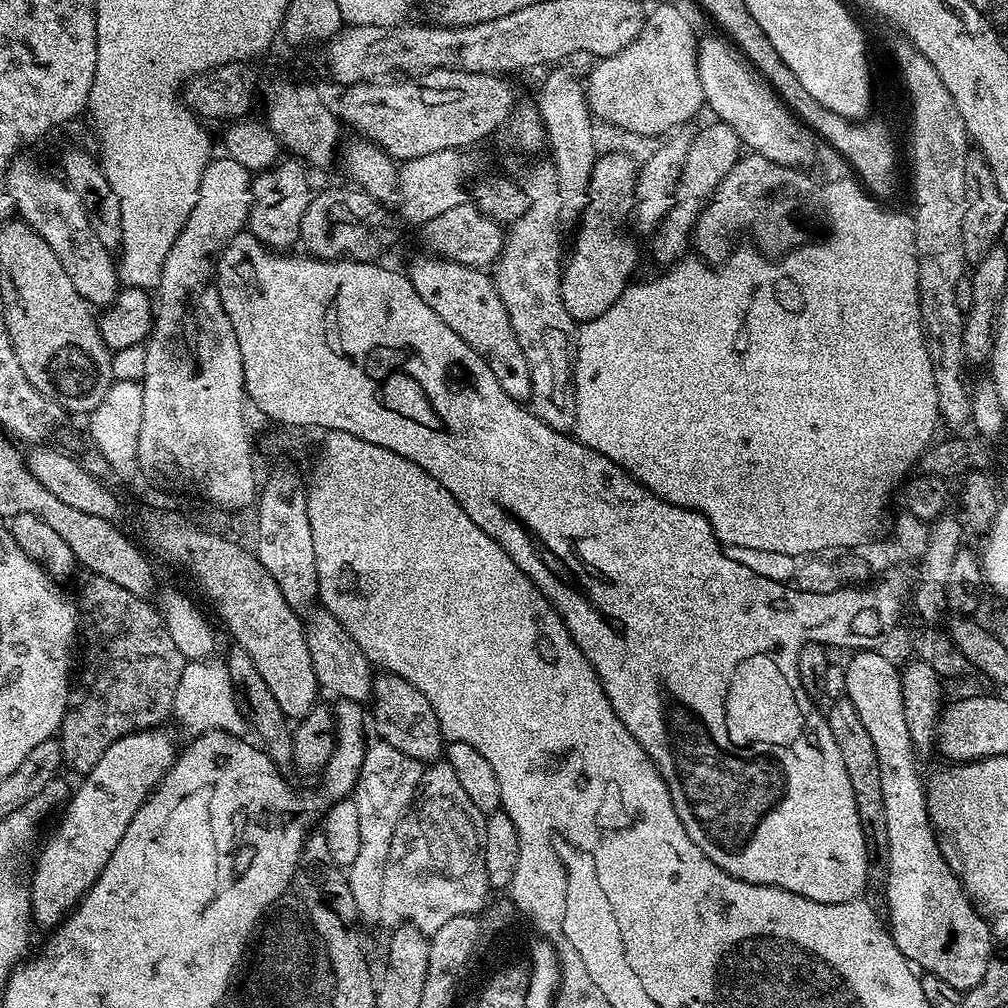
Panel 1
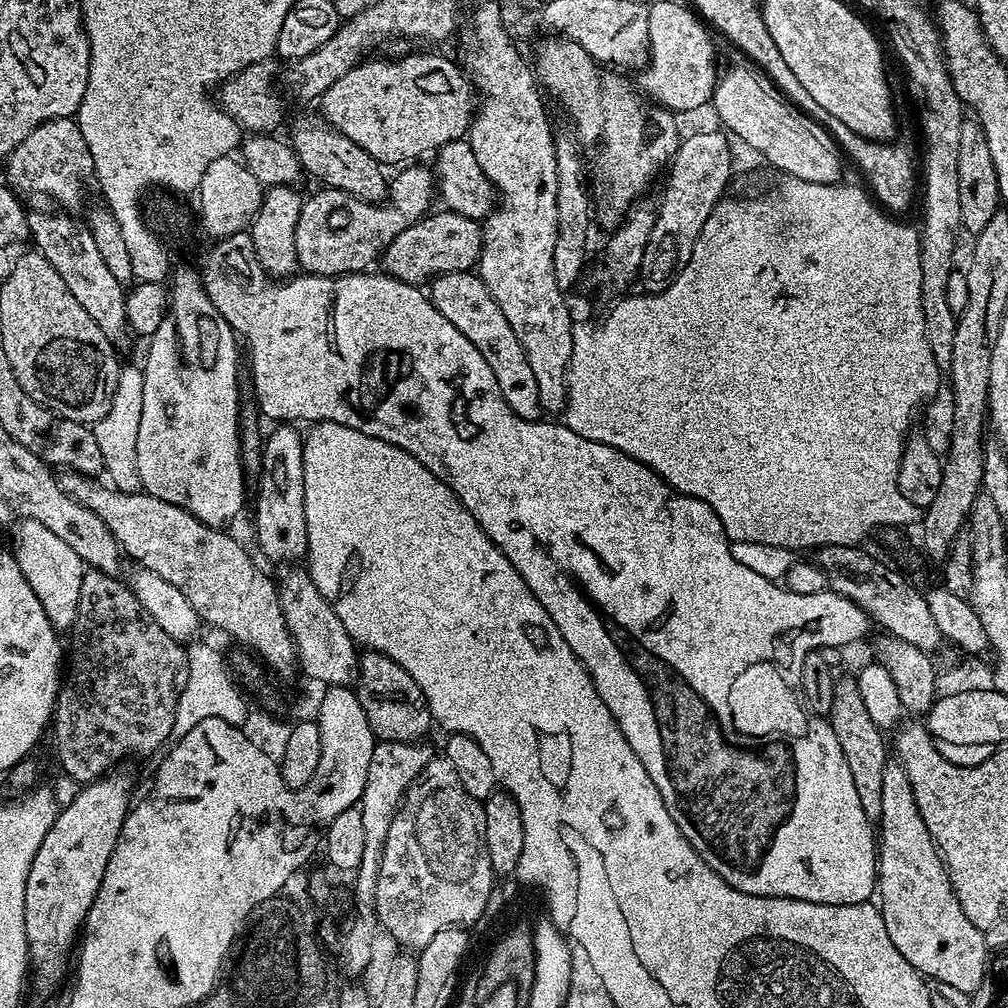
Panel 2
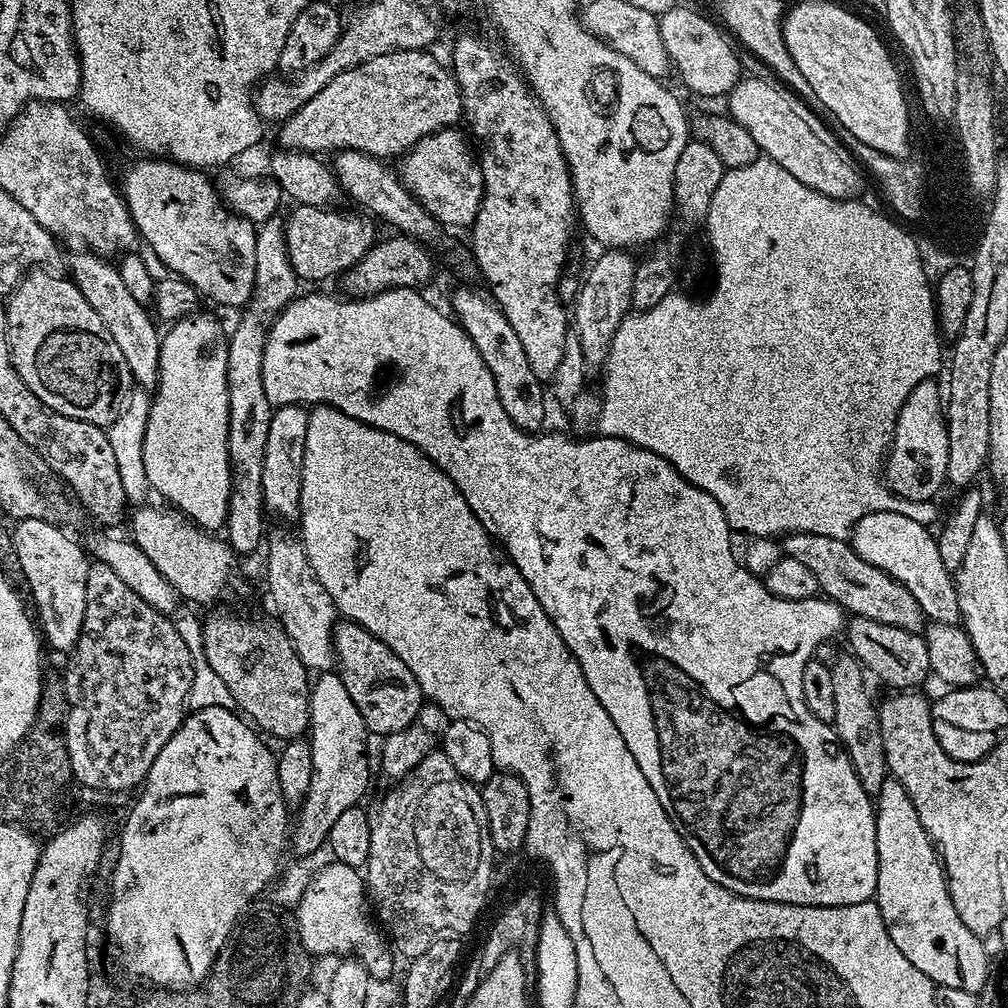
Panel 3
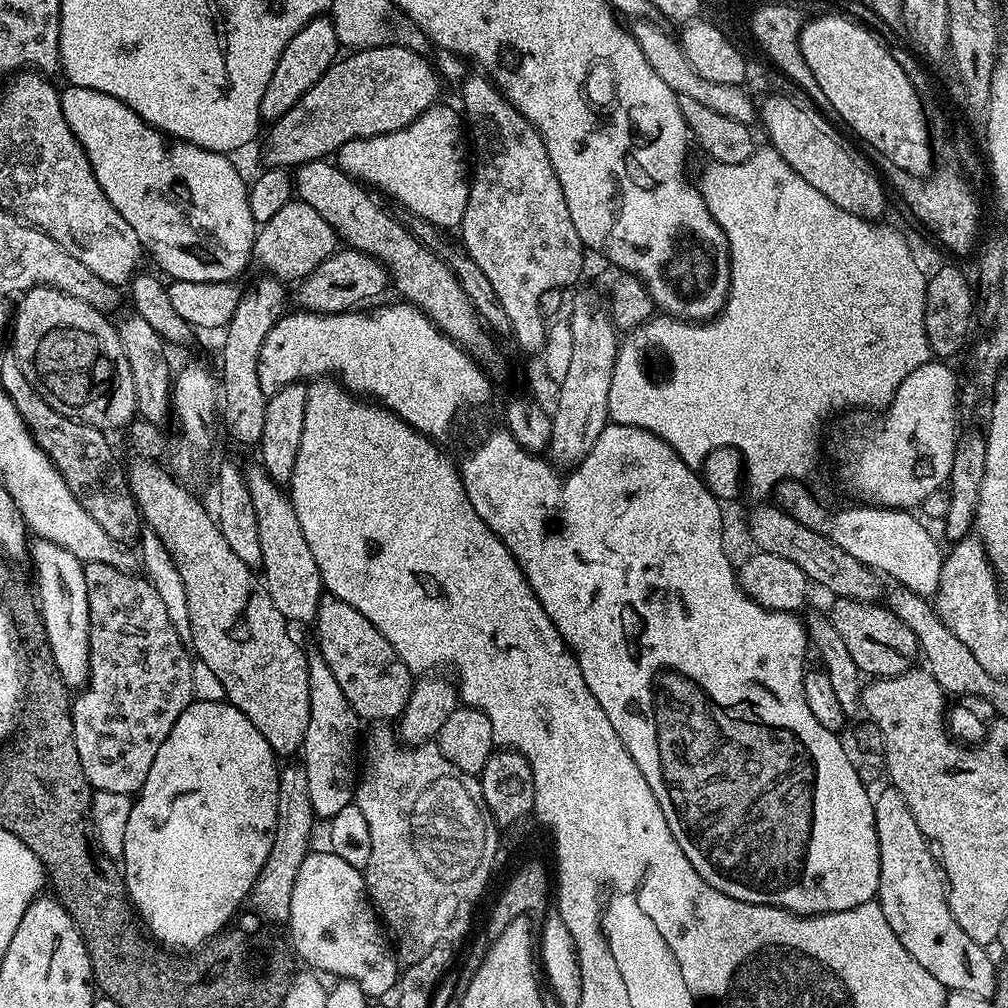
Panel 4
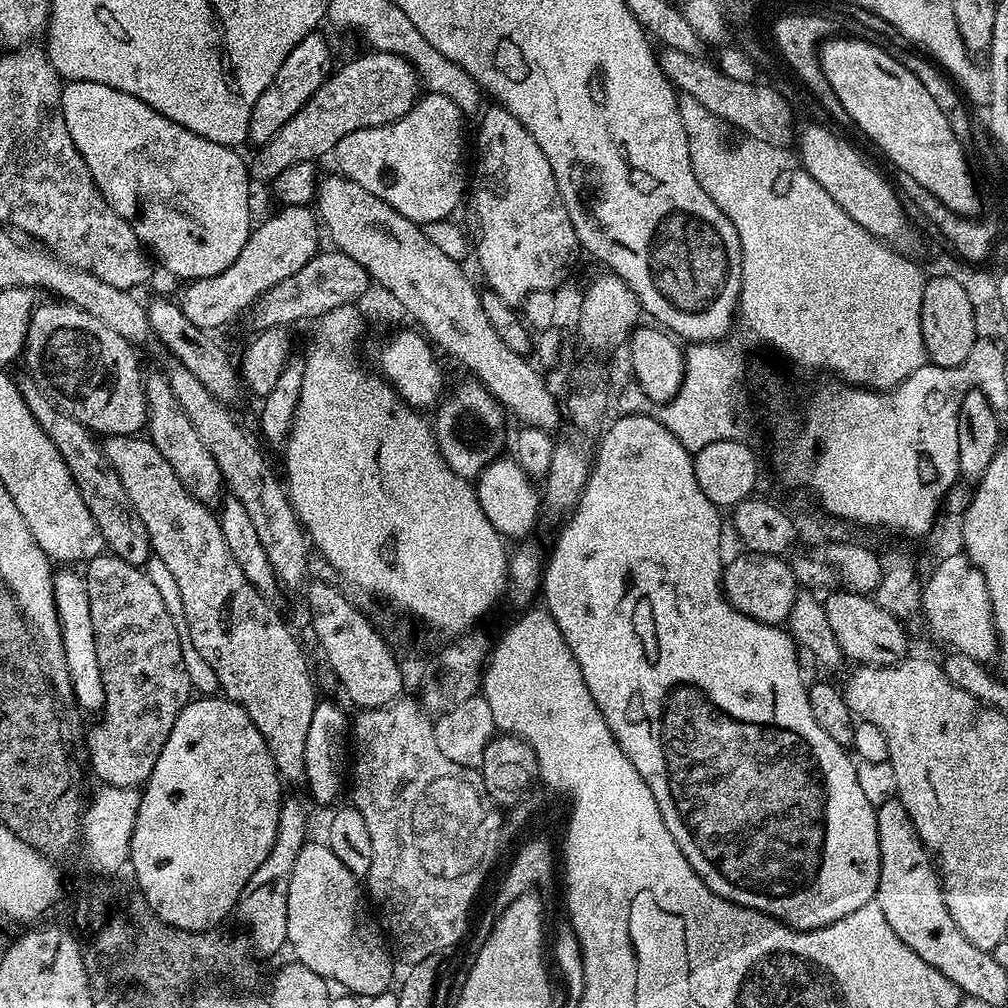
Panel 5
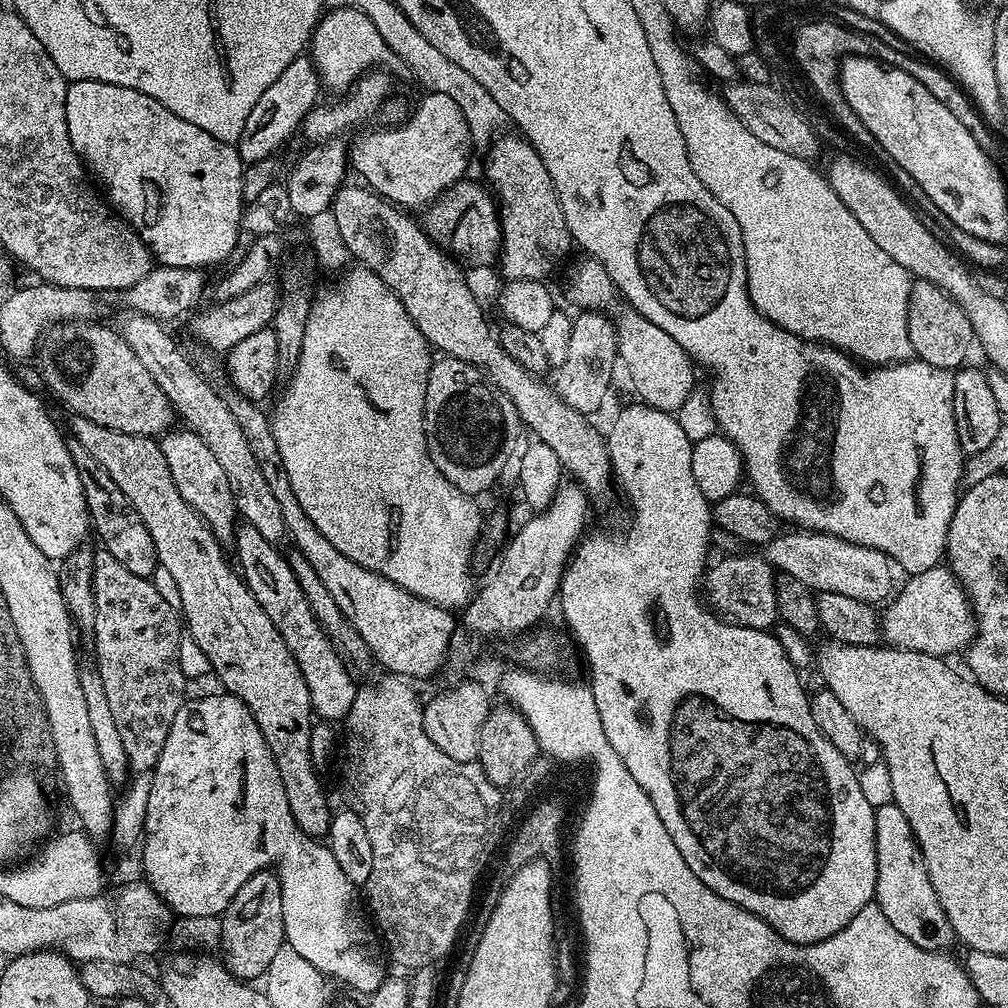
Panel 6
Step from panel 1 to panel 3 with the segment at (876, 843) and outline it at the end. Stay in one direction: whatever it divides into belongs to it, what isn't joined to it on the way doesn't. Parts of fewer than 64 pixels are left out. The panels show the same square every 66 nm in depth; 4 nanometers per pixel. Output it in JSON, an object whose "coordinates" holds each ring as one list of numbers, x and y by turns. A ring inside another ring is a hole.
{"coordinates":[[851,654,831,661,830,667,834,685,834,718,831,725,836,729,836,737,843,744,844,751,848,753,858,782,862,782,862,790,866,790,868,796,875,798,878,790,882,790,882,782,889,779,890,773,882,746,878,704,875,699,872,701,872,696,868,693,869,677,864,665]]}

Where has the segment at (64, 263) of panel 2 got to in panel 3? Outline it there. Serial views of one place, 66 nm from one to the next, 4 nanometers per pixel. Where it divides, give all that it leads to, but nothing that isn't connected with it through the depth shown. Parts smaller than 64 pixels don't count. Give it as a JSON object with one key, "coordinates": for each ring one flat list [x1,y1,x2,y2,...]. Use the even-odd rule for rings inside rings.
{"coordinates":[[76,250,73,253,68,260,69,273,67,272,67,275,72,283,78,286,78,290,84,295,86,302,90,302,90,306,94,306,94,314,98,314,98,318,102,318,102,322,106,322,106,330,110,330,110,338,114,338,118,350,122,350,122,358,126,358,126,366,130,370,135,387,145,390,155,389,157,382,160,381,160,341,162,336,159,331,156,333,155,326,157,327,157,325,150,317,149,309,145,305,134,302,134,297,126,291,126,285,122,283,120,269,115,263,107,262,105,257,87,250]]}

